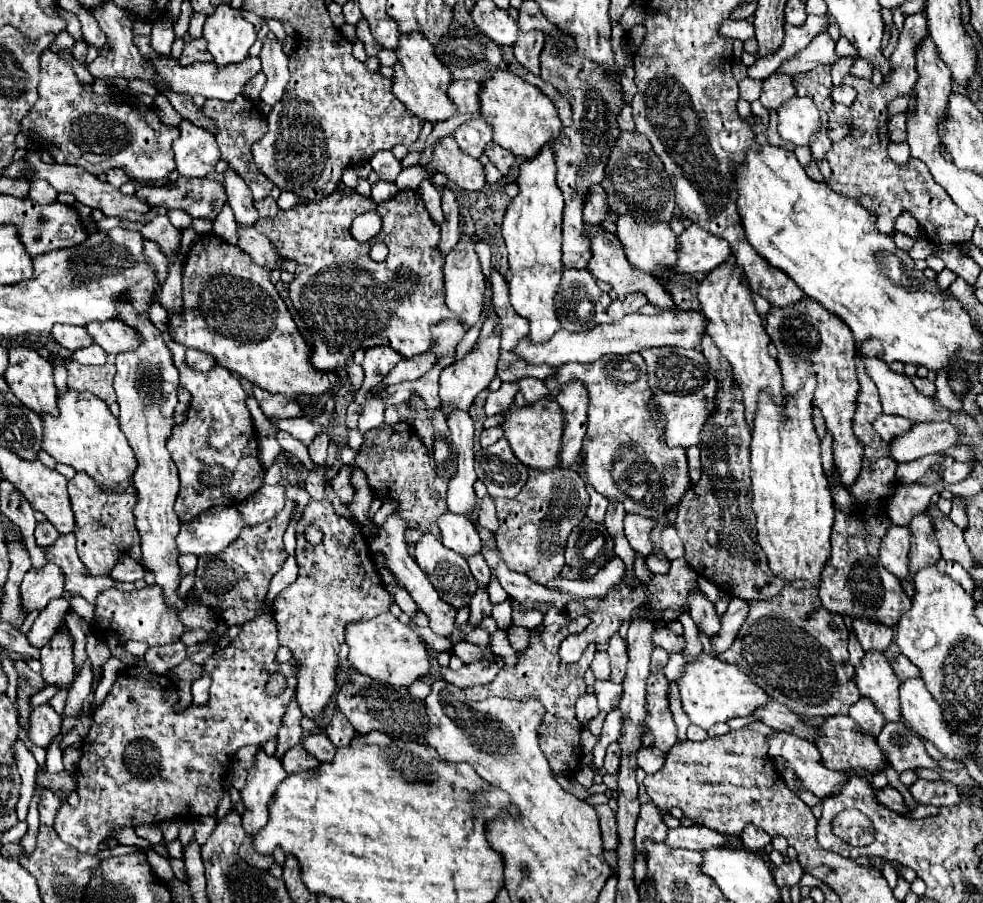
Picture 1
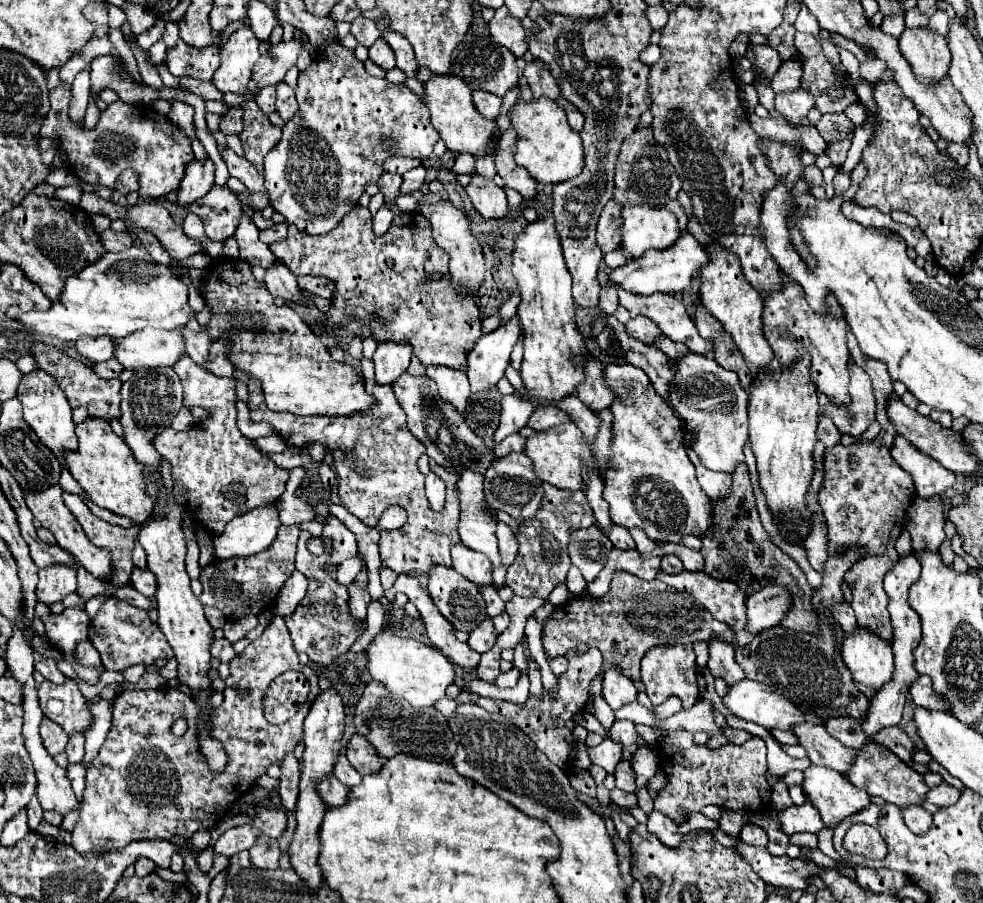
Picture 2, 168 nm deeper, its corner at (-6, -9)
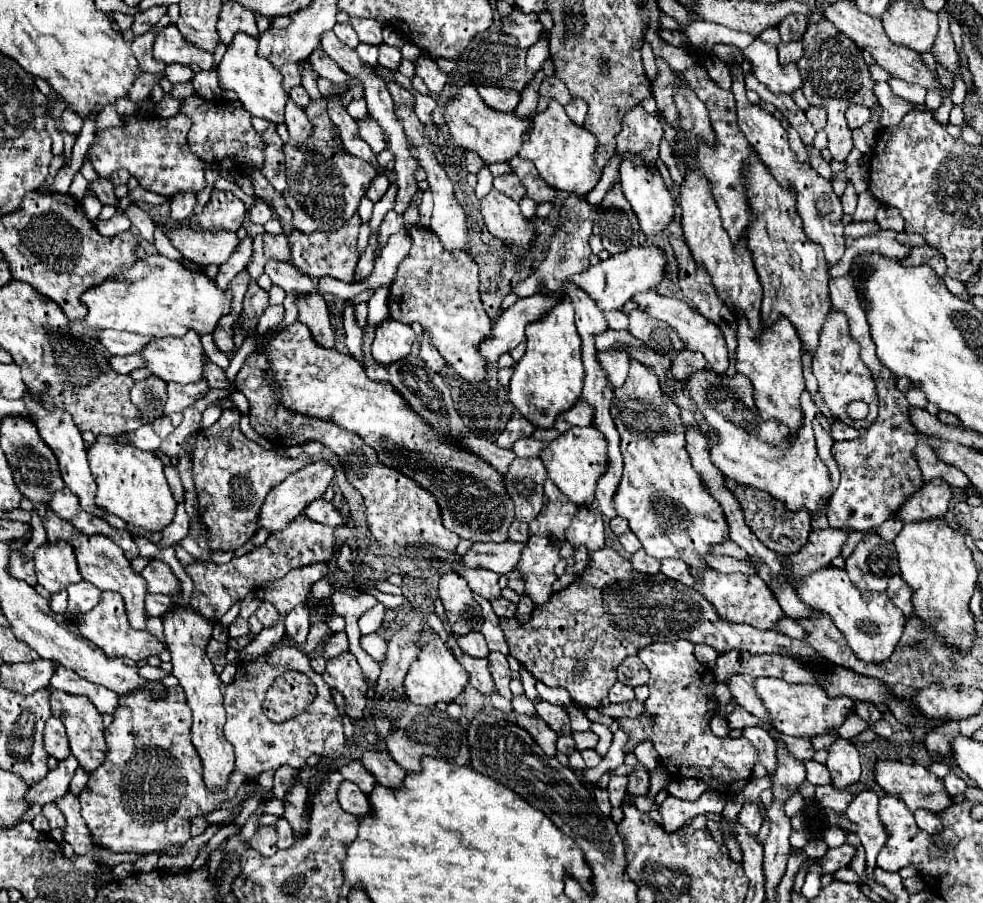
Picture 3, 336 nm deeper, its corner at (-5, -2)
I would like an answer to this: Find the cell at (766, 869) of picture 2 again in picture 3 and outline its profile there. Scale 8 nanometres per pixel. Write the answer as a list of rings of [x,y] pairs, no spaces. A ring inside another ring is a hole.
[[[842,845],[836,849],[828,849],[828,853],[822,857],[822,871],[824,873],[836,873],[842,867],[848,867],[850,861],[856,857],[856,847]]]

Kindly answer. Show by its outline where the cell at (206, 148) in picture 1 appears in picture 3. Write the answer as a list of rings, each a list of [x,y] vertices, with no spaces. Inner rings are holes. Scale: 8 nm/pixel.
[[[178,193],[172,197],[170,201],[170,217],[176,223],[182,223],[184,219],[188,219],[192,215],[192,209],[196,205],[196,195],[194,193]]]

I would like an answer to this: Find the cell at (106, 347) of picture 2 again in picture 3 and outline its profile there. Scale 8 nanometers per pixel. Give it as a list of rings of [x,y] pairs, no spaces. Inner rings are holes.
[[[102,331],[100,343],[108,349],[110,355],[130,355],[130,353],[140,353],[142,347],[152,339],[146,339],[142,335],[126,333],[126,331]]]

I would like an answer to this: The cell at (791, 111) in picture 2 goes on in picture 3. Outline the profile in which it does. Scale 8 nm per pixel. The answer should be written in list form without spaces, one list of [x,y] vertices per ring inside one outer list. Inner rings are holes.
[[[754,39],[744,51],[744,59],[752,65],[754,75],[764,83],[772,93],[790,95],[792,91],[802,87],[802,77],[798,73],[796,63],[780,65],[776,45],[766,43],[762,39]]]

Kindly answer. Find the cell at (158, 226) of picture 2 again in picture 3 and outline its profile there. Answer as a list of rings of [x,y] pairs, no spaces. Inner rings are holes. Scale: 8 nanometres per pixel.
[[[190,227],[168,231],[172,245],[188,259],[198,265],[222,265],[236,251],[240,239],[232,231],[204,231],[198,233]]]

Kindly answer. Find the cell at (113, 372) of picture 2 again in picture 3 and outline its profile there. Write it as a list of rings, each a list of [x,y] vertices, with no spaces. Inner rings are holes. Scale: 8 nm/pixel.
[[[124,355],[124,357],[112,357],[110,359],[110,365],[112,365],[112,369],[116,371],[116,373],[132,373],[134,369],[140,369],[140,367],[146,367],[144,365],[144,359],[142,359],[142,355]]]

